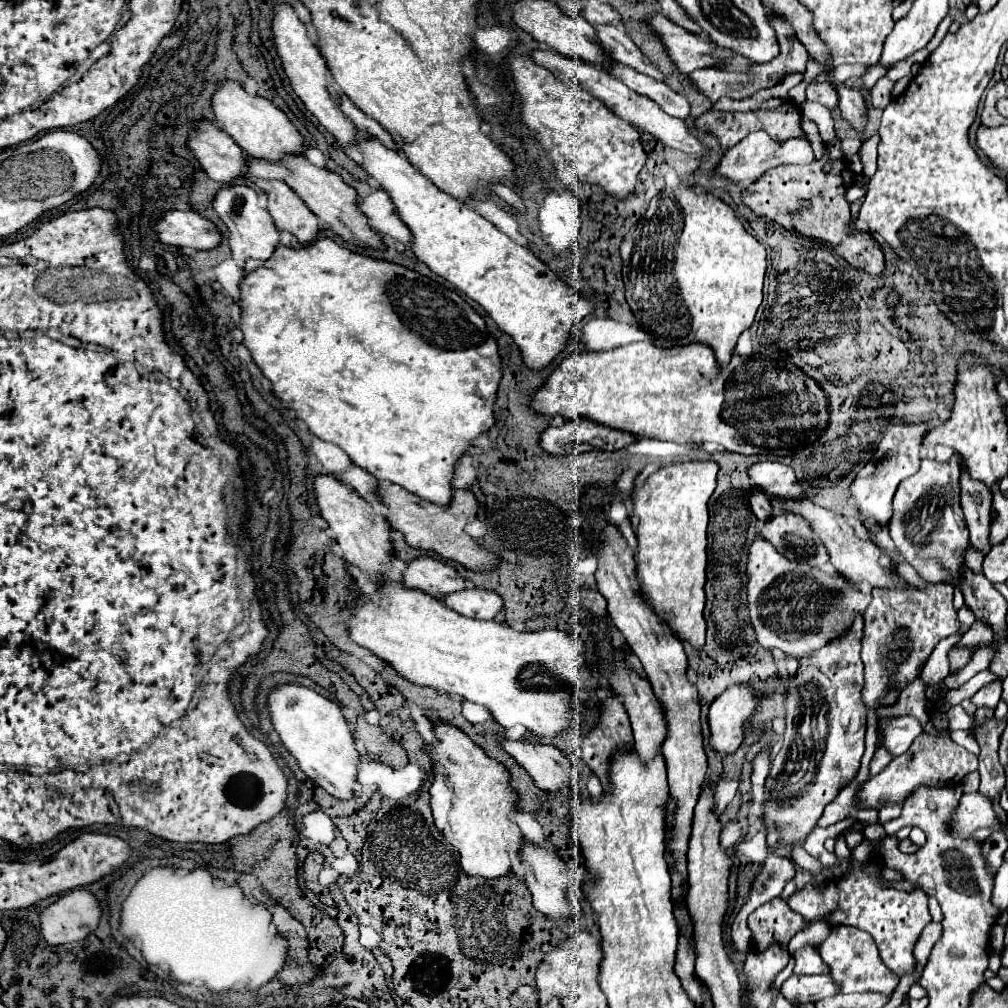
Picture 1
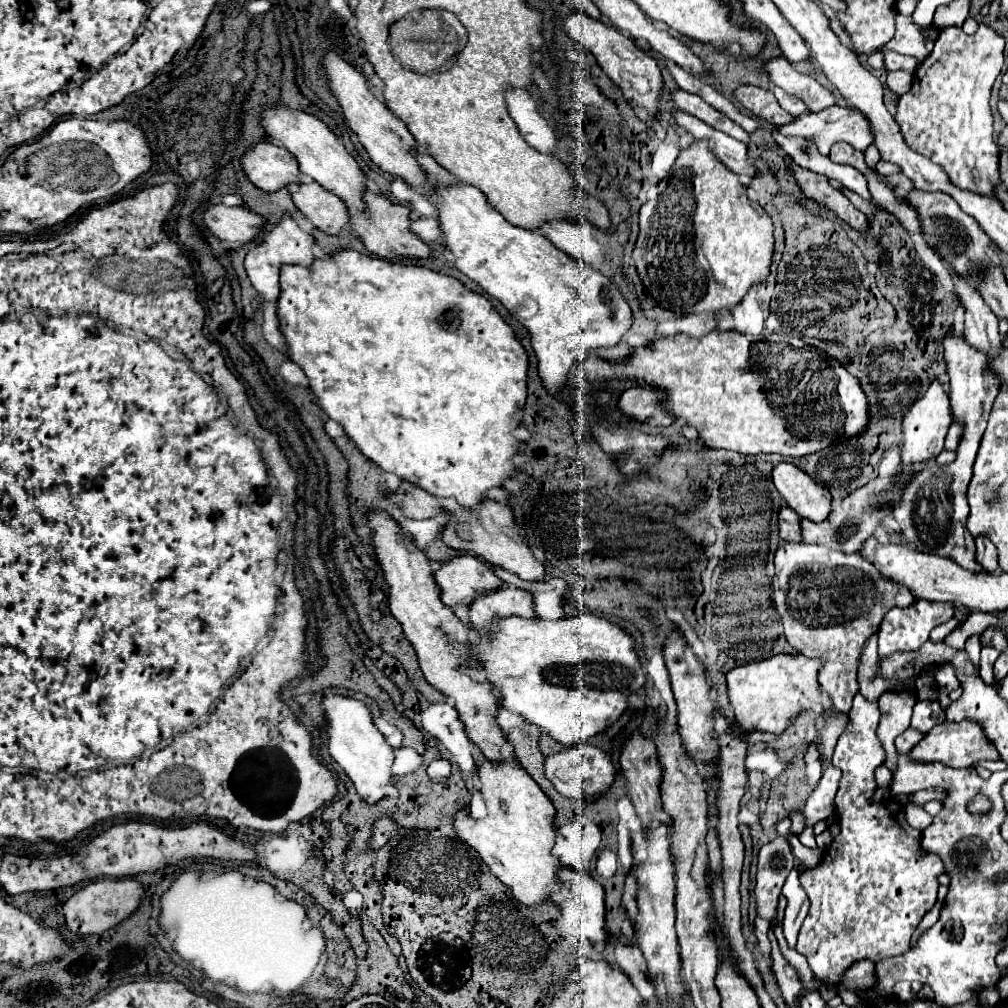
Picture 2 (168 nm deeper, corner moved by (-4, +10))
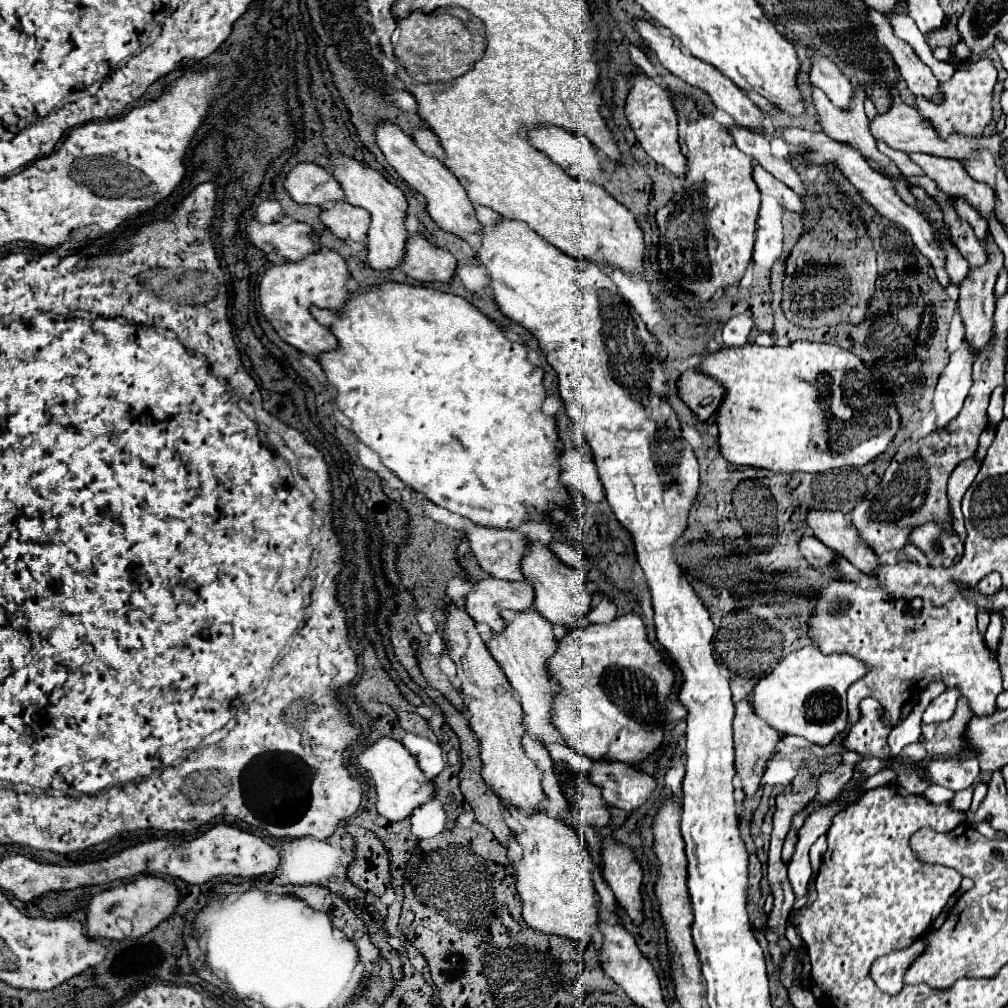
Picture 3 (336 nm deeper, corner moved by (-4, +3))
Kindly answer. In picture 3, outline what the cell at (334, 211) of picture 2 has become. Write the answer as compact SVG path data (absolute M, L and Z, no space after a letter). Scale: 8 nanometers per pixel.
M336 202L320 212L320 222L338 238L364 242L368 230L368 212L344 202Z

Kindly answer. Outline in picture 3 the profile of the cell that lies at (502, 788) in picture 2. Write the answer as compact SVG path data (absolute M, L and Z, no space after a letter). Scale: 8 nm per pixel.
M510 806L510 816L524 826L524 832L514 832L514 840L524 848L524 854L512 864L524 922L546 934L578 940L594 938L600 900L592 884L592 864L580 834L562 820L548 816L544 808L524 814L520 808Z

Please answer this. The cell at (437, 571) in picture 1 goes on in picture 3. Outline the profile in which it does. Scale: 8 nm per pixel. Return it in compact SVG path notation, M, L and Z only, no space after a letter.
M486 576L478 580L470 594L464 596L466 612L474 622L488 624L494 632L504 628L504 620L500 616L502 610L528 610L532 608L534 590L528 582L508 582Z

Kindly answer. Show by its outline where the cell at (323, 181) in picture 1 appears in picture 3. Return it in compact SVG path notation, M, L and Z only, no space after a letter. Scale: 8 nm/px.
M408 234L404 256L398 264L404 274L414 270L416 282L450 282L456 270L456 258L420 234Z

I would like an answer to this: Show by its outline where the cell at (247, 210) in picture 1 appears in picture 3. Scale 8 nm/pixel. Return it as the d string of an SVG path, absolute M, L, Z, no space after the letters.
M322 248L320 252L314 252L312 256L304 256L296 262L284 262L268 268L262 274L258 298L264 316L274 326L278 336L288 342L290 346L306 352L316 360L320 352L336 348L336 338L332 332L324 326L320 326L308 312L308 308L314 304L318 308L330 308L338 310L340 304L344 304L344 298L348 296L346 288L346 276L348 276L346 262L338 256L334 250Z

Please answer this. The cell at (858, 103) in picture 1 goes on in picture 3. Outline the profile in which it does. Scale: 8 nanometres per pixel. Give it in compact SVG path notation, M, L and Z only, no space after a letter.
M922 152L910 154L910 160L916 162L924 170L924 174L936 182L936 186L942 192L948 192L948 196L952 198L966 200L984 220L996 216L992 188L972 180L960 162Z

